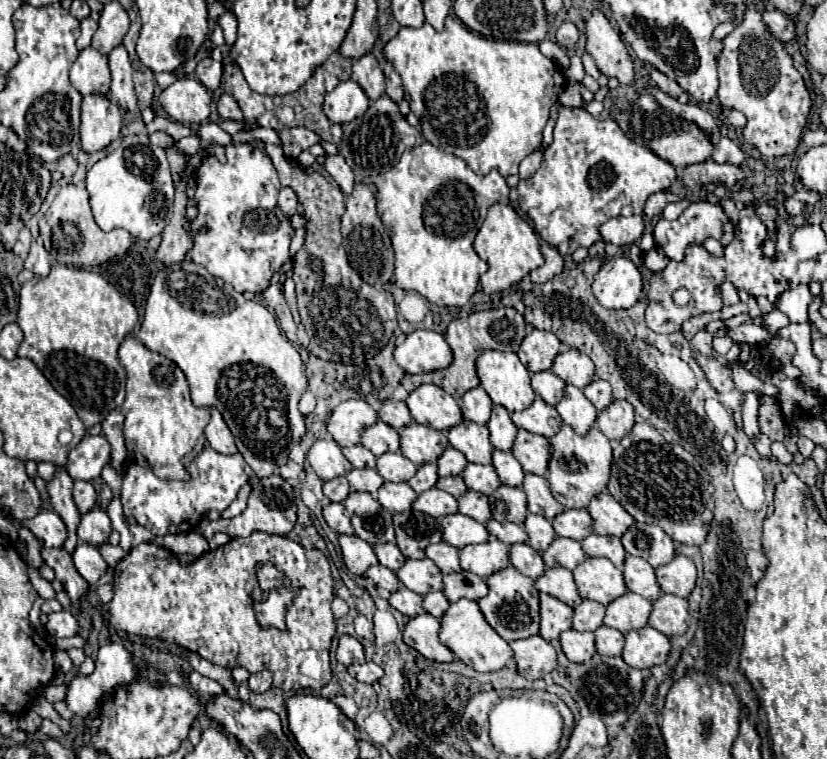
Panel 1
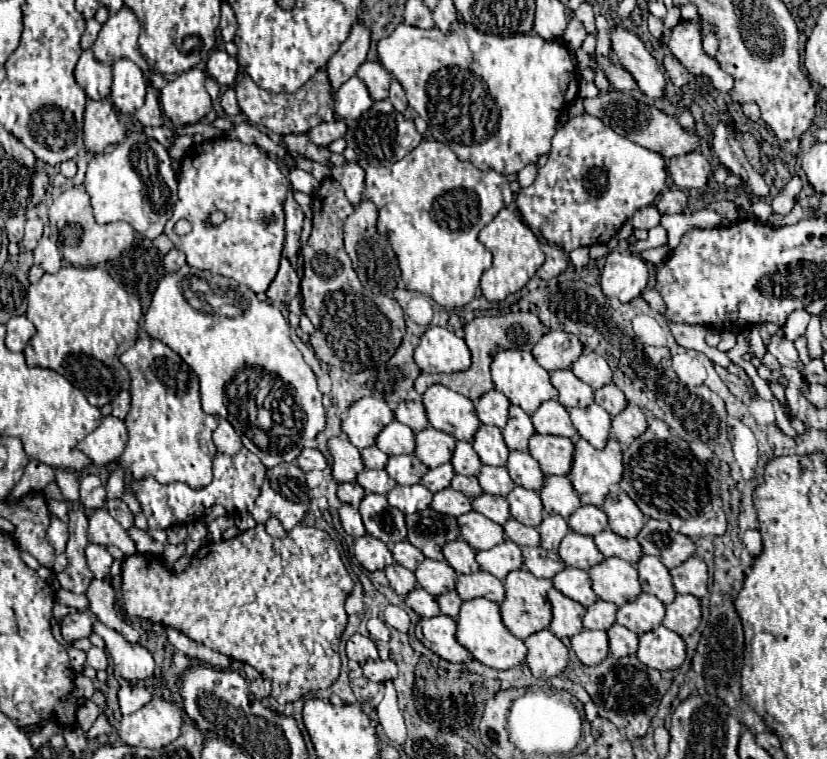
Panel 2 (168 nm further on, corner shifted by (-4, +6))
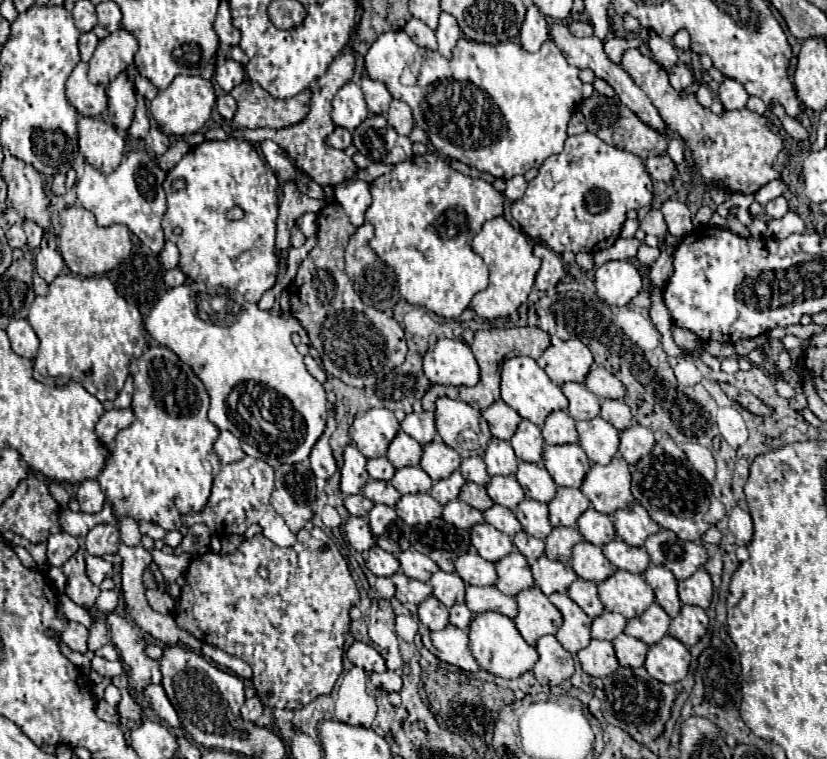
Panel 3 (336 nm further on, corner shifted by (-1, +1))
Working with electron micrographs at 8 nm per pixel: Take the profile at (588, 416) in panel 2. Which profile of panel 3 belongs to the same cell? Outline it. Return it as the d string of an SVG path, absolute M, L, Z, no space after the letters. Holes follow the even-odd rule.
M600 416L576 422L576 430L580 436L580 446L592 462L608 464L618 452L618 430Z

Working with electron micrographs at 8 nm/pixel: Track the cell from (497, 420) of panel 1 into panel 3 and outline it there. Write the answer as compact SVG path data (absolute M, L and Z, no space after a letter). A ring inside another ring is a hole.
M522 420L514 432L514 436L510 438L510 444L514 448L514 454L518 460L524 462L534 462L540 464L542 462L542 434L540 428L534 426L530 420Z

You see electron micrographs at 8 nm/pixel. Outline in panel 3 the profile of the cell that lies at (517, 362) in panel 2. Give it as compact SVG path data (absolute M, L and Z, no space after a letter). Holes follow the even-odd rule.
M516 356L516 358L508 358L502 362L502 366L500 366L500 392L502 392L502 400L508 406L512 406L522 418L530 420L536 426L542 426L544 418L550 412L564 410L568 404L560 386L556 386L548 378L548 374L532 358L526 358L526 356Z

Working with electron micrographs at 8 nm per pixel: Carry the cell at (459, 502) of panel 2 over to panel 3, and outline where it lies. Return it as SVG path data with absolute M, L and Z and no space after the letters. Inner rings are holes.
M456 498L456 500L450 500L450 502L444 506L442 518L444 518L446 522L454 524L456 528L464 528L464 530L468 530L468 528L472 528L474 524L478 524L478 522L484 520L480 510L472 508L470 504L466 504L466 502L458 500L458 498Z

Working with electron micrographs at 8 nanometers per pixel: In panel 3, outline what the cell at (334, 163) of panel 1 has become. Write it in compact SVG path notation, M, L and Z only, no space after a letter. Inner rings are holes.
M346 180L334 186L334 196L336 196L336 202L342 204L350 222L354 226L360 226L364 222L364 212L370 206L368 184L362 180Z

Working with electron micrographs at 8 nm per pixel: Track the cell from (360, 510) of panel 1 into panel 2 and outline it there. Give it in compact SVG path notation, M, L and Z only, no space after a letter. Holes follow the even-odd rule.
M367 493L359 505L365 529L369 535L383 543L399 543L407 539L405 515L395 507L389 507L385 495Z

